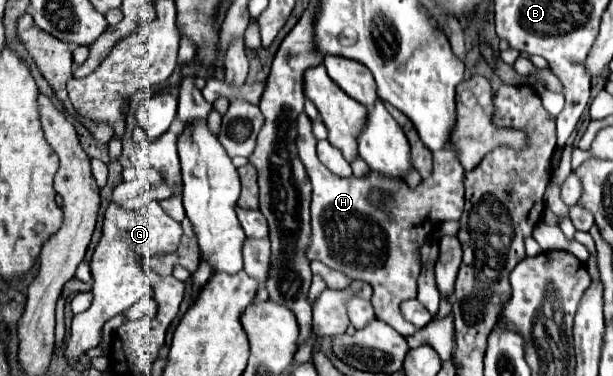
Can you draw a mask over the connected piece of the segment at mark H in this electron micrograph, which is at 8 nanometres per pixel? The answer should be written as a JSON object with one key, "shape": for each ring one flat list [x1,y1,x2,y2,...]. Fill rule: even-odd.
{"shape":[[307,114,299,116,297,150,307,168,313,184,311,198,311,246,309,260,319,260,325,266,349,276,351,280,363,280,371,284,371,304,377,320,395,328,401,336,411,336,417,328,409,324,399,310,403,300,417,296,419,276,419,246,425,238,445,220,459,220,463,212,463,176,455,150,443,148,433,152,433,174,411,190,401,180,389,180,371,172,365,178,339,178,329,172,317,158,317,138,311,130],[381,188,387,198,381,204,369,202,369,192]]}

